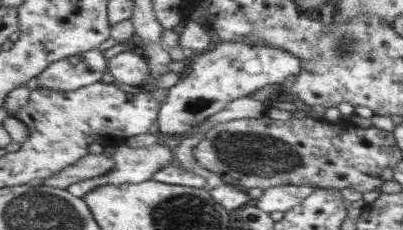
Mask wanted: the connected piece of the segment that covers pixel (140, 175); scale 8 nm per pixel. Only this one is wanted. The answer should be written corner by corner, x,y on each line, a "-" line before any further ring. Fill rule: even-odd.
125,144
118,146
117,151
111,155
115,160
116,166
108,171
108,174
93,179
84,179
79,183
73,183
67,187
67,191
80,198
89,195
91,191
97,189
100,185
123,185
124,183
143,183
154,179
154,175
163,168
171,165
171,161
175,160
173,151
168,146
162,144
153,144
151,146
143,146
139,148
131,148

